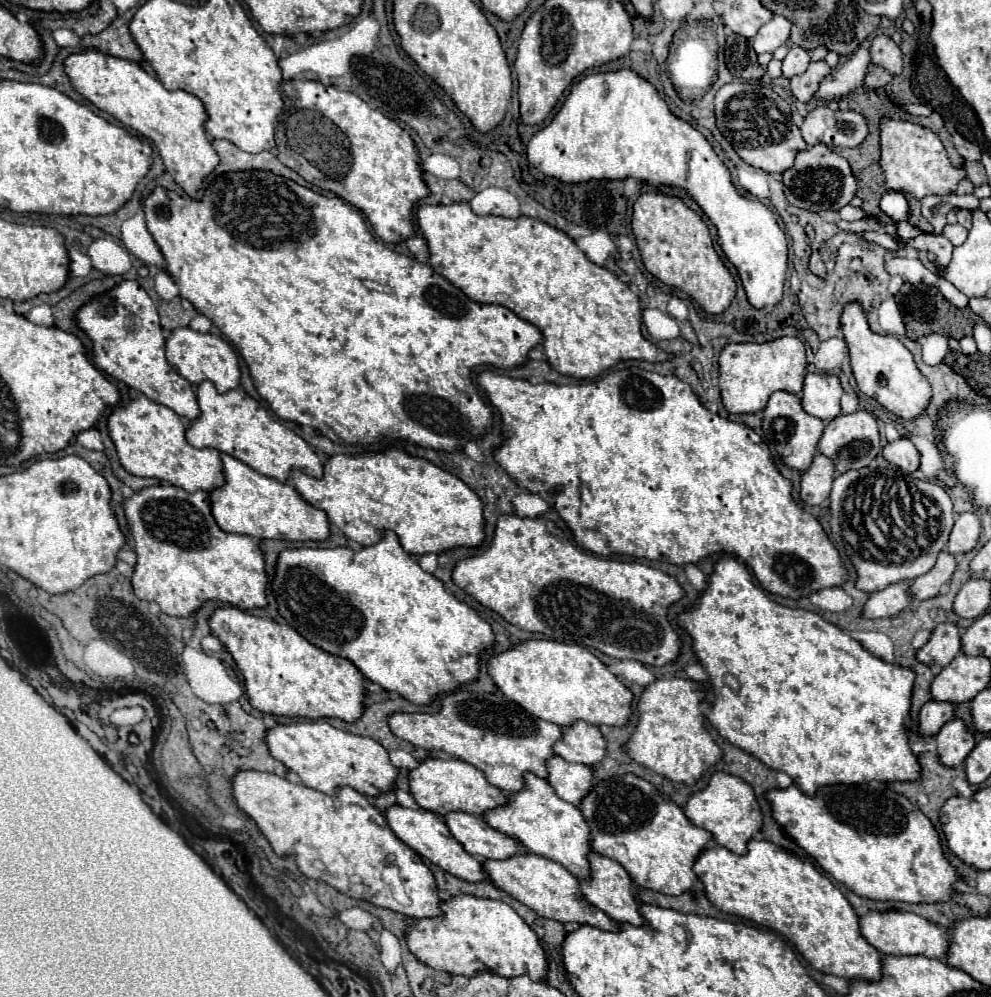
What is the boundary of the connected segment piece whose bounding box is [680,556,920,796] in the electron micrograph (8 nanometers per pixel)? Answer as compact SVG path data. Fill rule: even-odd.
M724 556L714 566L714 574L708 580L708 588L702 592L698 604L692 610L688 610L680 616L680 624L692 636L694 652L698 654L700 664L704 664L704 668L706 668L710 680L712 680L714 692L716 692L716 700L714 700L712 710L708 714L708 720L712 722L712 726L718 730L718 734L722 738L726 738L734 746L746 750L748 754L756 756L758 760L762 760L772 770L786 772L794 780L794 784L800 790L804 790L804 794L814 796L818 792L818 788L832 786L832 784L866 784L866 782L872 782L872 780L912 782L912 780L920 778L920 764L918 764L918 758L914 756L914 752L910 750L910 740L908 740L908 734L906 734L906 718L910 716L912 684L914 684L914 678L916 678L914 670L898 666L898 664L884 662L882 658L876 658L858 640L854 640L850 634L842 632L838 626L826 622L820 614L814 614L814 612L808 612L808 610L794 610L794 608L782 606L778 602L772 602L766 596L766 592L760 586L754 584L752 574L748 572L748 568L732 556ZM724 676L732 676L734 682L738 684L738 690L730 688L730 684L726 684Z

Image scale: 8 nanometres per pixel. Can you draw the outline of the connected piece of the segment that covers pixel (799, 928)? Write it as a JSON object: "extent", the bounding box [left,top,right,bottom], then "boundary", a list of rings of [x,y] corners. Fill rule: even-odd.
{"extent":[694,838,882,980],"boundary":[[[754,838],[748,842],[744,856],[726,848],[704,850],[694,864],[694,872],[704,882],[706,896],[718,910],[782,934],[822,974],[834,974],[846,980],[882,980],[882,954],[862,936],[852,904],[810,858]]]}

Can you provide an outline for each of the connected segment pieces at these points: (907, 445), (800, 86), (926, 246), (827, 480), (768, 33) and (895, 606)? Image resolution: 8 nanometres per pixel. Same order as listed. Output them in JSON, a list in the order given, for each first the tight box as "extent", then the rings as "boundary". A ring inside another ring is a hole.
[{"extent":[882,438,920,474],"boundary":[[[898,438],[890,444],[886,444],[882,454],[892,466],[898,466],[900,470],[904,470],[908,474],[912,474],[920,466],[920,452],[916,450],[916,446],[912,444],[910,438]]]},{"extent":[790,60,828,104],"boundary":[[[824,60],[810,62],[810,66],[808,66],[808,70],[804,74],[796,74],[794,78],[790,78],[790,90],[792,90],[792,94],[796,96],[798,102],[806,104],[806,102],[810,102],[814,98],[822,78],[828,74],[826,66],[828,64]]]},{"extent":[902,234,952,264],"boundary":[[[920,234],[916,236],[912,242],[902,242],[904,246],[916,248],[916,250],[928,250],[936,256],[938,264],[948,264],[950,256],[952,256],[952,242],[946,240],[944,236],[936,236],[936,234]]]},{"extent":[800,454,836,506],"boundary":[[[816,454],[812,466],[802,474],[800,498],[808,506],[822,504],[830,496],[830,488],[836,476],[834,462],[824,454]]]},{"extent":[752,16,790,54],"boundary":[[[774,16],[768,24],[764,24],[756,38],[752,38],[752,46],[758,54],[762,52],[774,52],[778,46],[782,46],[790,38],[790,20],[784,16]]]},{"extent":[864,582,912,618],"boundary":[[[896,582],[880,592],[872,592],[866,606],[864,606],[864,614],[866,618],[890,618],[890,616],[898,616],[902,610],[906,610],[912,602],[912,594],[910,594],[910,582]]]}]

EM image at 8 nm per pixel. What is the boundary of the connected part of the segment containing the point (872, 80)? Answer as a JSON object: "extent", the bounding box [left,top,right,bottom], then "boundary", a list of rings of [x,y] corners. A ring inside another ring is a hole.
{"extent":[864,64,892,88],"boundary":[[[870,64],[870,66],[868,66],[866,80],[864,80],[864,86],[866,86],[866,88],[882,88],[882,86],[886,86],[890,80],[892,80],[892,74],[890,74],[888,70],[884,70],[882,66]]]}

